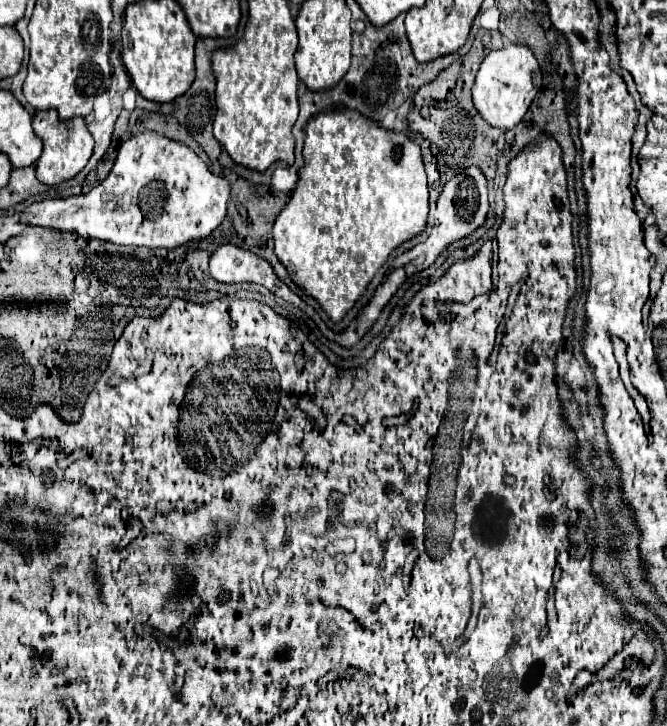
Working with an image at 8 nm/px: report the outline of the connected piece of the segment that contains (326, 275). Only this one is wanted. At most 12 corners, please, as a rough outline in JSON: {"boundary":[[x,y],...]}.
{"boundary":[[320,112],[274,222],[338,322],[424,230],[414,140]]}

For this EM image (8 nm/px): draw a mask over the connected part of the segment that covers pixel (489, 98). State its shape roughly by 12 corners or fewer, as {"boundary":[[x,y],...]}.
{"boundary":[[530,48],[492,50],[472,100],[494,128],[510,130],[538,86]]}

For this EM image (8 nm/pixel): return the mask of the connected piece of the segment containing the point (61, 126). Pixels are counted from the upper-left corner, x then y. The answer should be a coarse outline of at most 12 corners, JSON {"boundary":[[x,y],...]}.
{"boundary":[[36,112],[42,184],[70,180],[94,150],[84,118]]}

